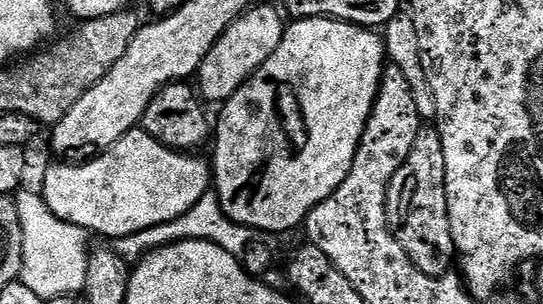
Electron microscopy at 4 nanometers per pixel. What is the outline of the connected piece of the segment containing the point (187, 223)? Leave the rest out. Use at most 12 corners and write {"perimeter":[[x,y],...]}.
{"perimeter":[[209,192],[190,212],[119,239],[129,264],[182,240],[243,255],[254,237]]}

